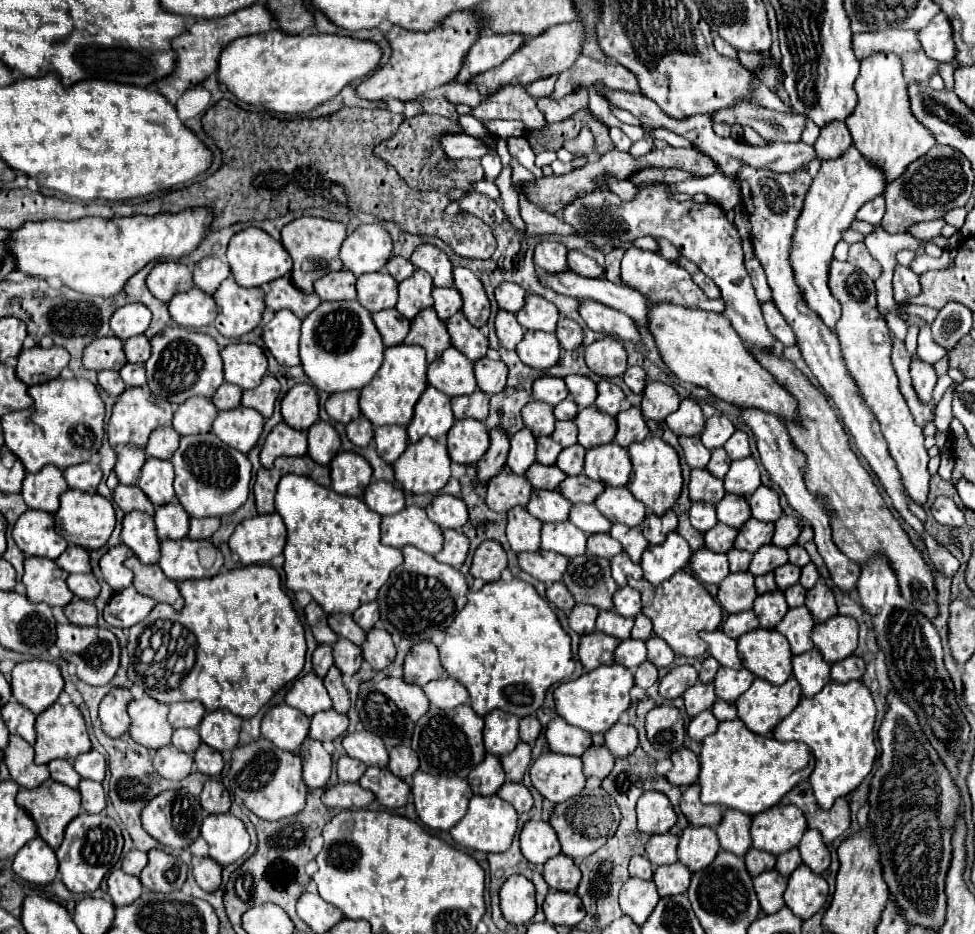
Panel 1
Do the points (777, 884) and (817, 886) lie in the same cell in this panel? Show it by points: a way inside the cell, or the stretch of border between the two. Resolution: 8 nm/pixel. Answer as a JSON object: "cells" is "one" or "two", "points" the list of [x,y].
{"cells":"two","points":[[786,906],[784,900],[784,892],[787,890],[787,885],[789,882],[788,876]]}

